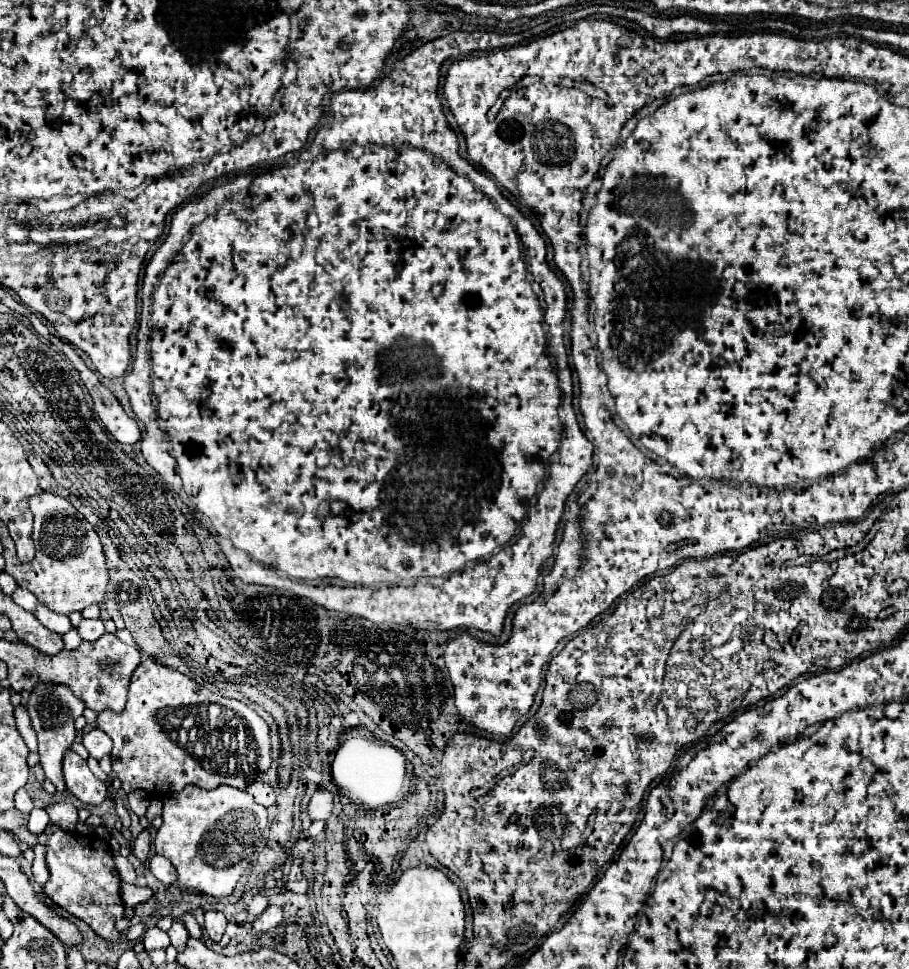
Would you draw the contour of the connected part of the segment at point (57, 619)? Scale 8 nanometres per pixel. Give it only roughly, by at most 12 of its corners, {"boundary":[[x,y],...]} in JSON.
{"boundary":[[36,605],[36,617],[46,629],[64,635],[72,629],[66,615]]}

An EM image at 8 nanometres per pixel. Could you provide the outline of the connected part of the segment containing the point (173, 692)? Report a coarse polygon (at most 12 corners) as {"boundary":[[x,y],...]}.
{"boundary":[[146,659],[98,713],[126,793],[246,789],[268,725]]}

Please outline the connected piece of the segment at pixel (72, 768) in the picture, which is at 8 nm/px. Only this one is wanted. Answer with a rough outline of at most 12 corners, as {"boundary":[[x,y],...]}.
{"boundary":[[68,749],[64,783],[70,795],[86,805],[108,797],[86,759]]}

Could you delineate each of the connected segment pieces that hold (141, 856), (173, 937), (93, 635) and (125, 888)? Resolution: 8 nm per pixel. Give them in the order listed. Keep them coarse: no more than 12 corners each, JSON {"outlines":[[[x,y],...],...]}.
{"outlines":[[[144,829],[134,845],[132,853],[140,863],[150,857],[150,831]],[[180,921],[168,929],[170,941],[178,953],[184,951],[188,931]],[[82,619],[76,629],[84,641],[104,635],[100,619]],[[122,882],[120,896],[125,907],[134,908],[151,898],[149,887]]]}

